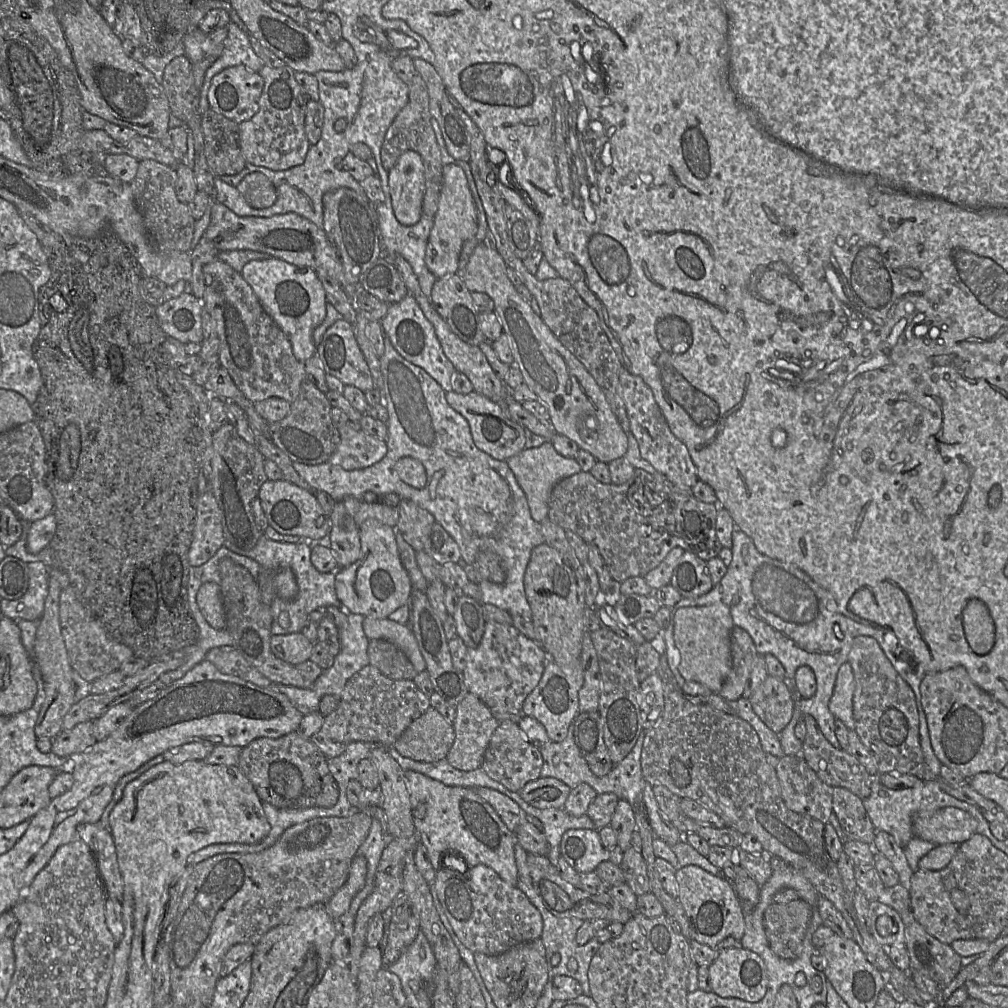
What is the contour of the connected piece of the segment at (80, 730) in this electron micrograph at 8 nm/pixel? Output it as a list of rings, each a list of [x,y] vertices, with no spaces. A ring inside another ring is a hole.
[[[85,721],[71,730],[61,731],[53,738],[51,751],[57,756],[68,758],[73,754],[88,750],[96,742],[93,734],[93,721]]]

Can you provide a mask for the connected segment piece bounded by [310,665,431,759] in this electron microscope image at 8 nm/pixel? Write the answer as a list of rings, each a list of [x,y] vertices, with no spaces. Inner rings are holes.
[[[366,665],[346,682],[337,707],[323,716],[320,729],[310,741],[328,759],[340,755],[348,744],[355,741],[393,746],[405,729],[430,707],[426,696],[413,680],[394,680],[377,668]]]

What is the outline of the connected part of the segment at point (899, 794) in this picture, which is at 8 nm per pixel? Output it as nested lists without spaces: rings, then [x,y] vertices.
[[[878,778],[873,779],[872,791],[869,797],[863,799],[864,807],[875,827],[876,831],[884,831],[894,837],[898,845],[903,849],[914,837],[912,820],[918,811],[936,811],[945,807],[956,807],[968,812],[978,822],[985,820],[980,810],[965,801],[944,792],[935,780],[923,780],[919,785],[906,789],[890,789],[884,786]]]

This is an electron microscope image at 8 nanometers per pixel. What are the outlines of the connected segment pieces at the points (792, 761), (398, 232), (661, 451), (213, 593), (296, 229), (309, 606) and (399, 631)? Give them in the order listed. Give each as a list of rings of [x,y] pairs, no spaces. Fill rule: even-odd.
[[[801,754],[781,757],[776,775],[787,808],[828,822],[833,812],[833,787],[817,776]]]
[[[381,185],[381,187],[385,195],[385,200],[383,202],[374,204],[376,204],[375,209],[384,245],[388,251],[395,251],[410,264],[414,274],[418,279],[422,292],[427,298],[429,298],[433,284],[437,279],[428,269],[425,263],[426,248],[428,238],[434,224],[434,217],[422,215],[421,219],[416,224],[412,226],[402,225],[394,215],[390,194],[386,195],[384,185]]]
[[[621,366],[619,380],[630,430],[638,442],[642,458],[665,475],[674,485],[693,487],[699,479],[696,467],[685,444],[672,433],[651,388],[641,377],[631,374],[623,366]]]
[[[203,583],[198,589],[196,599],[207,623],[216,630],[225,629],[225,611],[219,584]]]
[[[215,201],[211,207],[211,219],[204,237],[210,240],[218,251],[263,252],[296,266],[307,266],[315,271],[326,271],[345,291],[346,279],[343,265],[325,231],[296,213],[266,218],[240,217]]]
[[[262,534],[256,545],[246,553],[246,556],[257,561],[263,570],[274,573],[279,569],[289,568],[296,578],[298,585],[296,597],[291,601],[287,601],[276,596],[270,606],[273,617],[271,625],[272,635],[302,632],[303,626],[308,622],[309,613],[318,609],[325,609],[328,606],[340,607],[341,603],[335,589],[335,572],[323,573],[318,571],[311,562],[311,549],[312,545],[309,541],[295,543],[278,542]],[[284,611],[288,613],[289,623],[287,627],[282,627],[278,622],[279,614]]]
[[[365,617],[363,631],[369,640],[383,639],[397,646],[408,657],[417,672],[425,671],[425,661],[409,625],[388,618]]]

